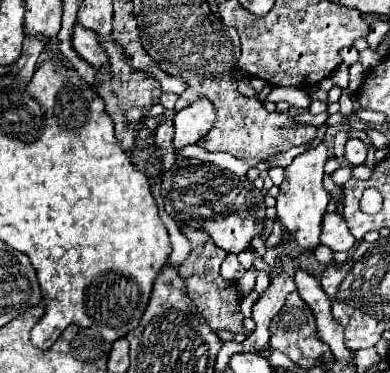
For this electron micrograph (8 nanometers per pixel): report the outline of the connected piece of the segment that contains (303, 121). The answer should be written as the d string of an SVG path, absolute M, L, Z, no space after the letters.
M301 112L301 114L293 116L293 124L297 124L297 126L319 126L319 124L325 124L327 118L329 118L327 112L317 114L317 116L311 112Z

